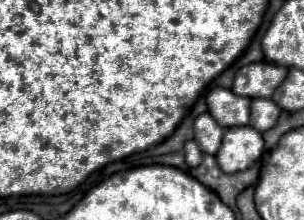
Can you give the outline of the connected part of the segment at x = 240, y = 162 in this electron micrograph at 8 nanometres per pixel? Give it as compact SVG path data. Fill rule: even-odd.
M230 127L224 131L216 161L224 173L238 173L252 167L264 153L262 135L252 127Z

